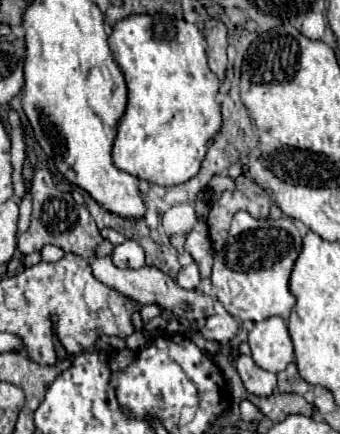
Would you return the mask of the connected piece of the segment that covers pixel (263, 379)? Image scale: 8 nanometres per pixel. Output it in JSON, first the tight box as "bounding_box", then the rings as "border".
{"bounding_box":[236,355,276,397],"border":[[[240,355],[236,359],[236,371],[248,393],[254,393],[258,397],[266,397],[274,393],[276,375],[258,367],[250,355]]]}

